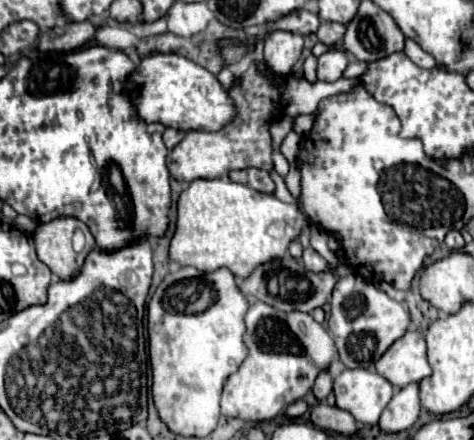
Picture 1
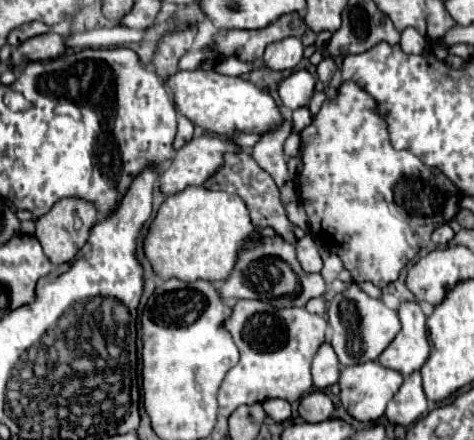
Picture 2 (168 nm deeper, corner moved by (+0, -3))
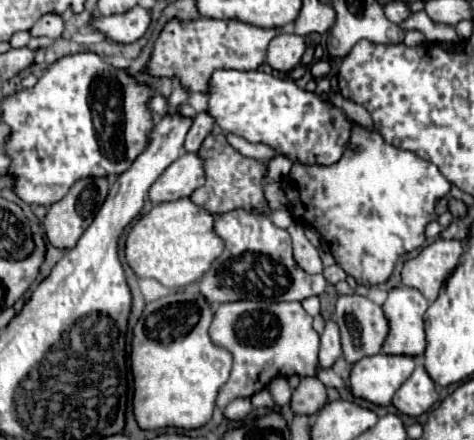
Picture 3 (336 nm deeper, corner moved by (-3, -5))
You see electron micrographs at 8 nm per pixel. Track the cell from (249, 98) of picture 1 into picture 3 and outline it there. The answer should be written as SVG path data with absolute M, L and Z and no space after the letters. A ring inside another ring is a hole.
M185 153L161 173L155 185L151 185L149 199L153 205L163 201L177 201L181 197L189 197L203 183L205 173L201 157L197 153Z

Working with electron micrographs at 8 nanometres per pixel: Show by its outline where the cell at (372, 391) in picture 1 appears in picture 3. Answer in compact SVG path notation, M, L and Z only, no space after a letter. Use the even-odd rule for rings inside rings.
M377 353L363 357L353 365L349 387L355 397L387 407L395 391L409 379L415 369L415 357L391 357Z

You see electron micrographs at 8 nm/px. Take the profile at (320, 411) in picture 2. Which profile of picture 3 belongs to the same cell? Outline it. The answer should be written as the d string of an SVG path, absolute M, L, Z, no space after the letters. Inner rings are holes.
M303 377L291 395L295 415L313 415L327 401L327 389L317 377Z

